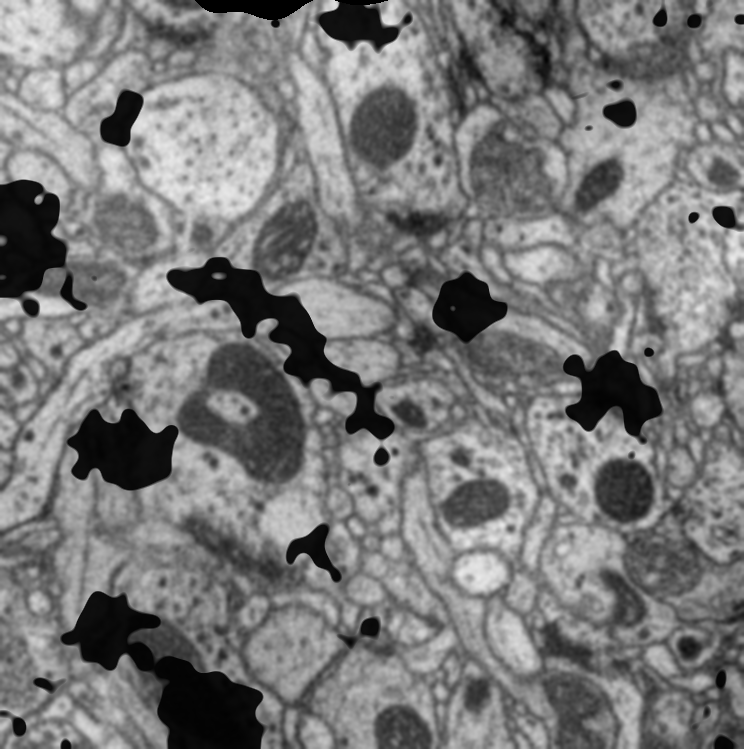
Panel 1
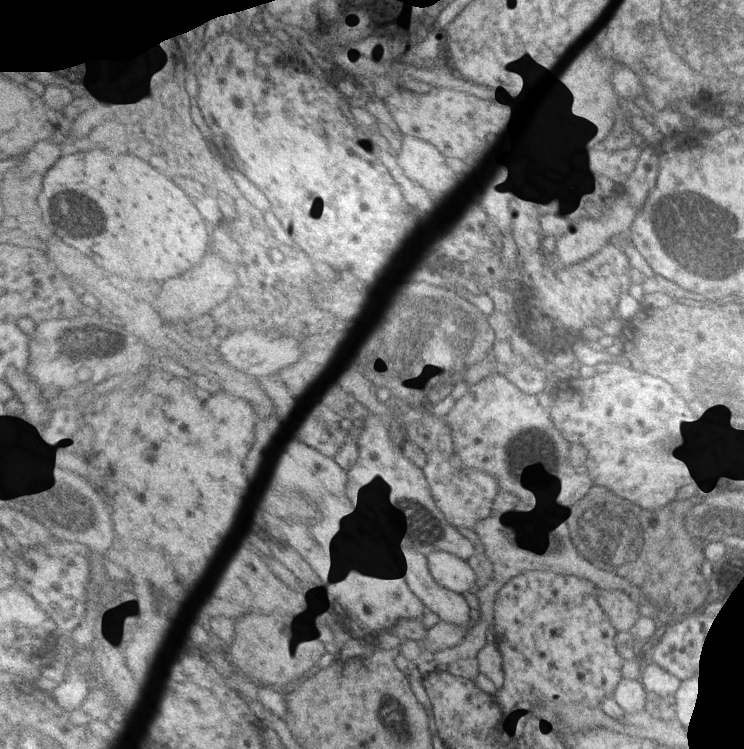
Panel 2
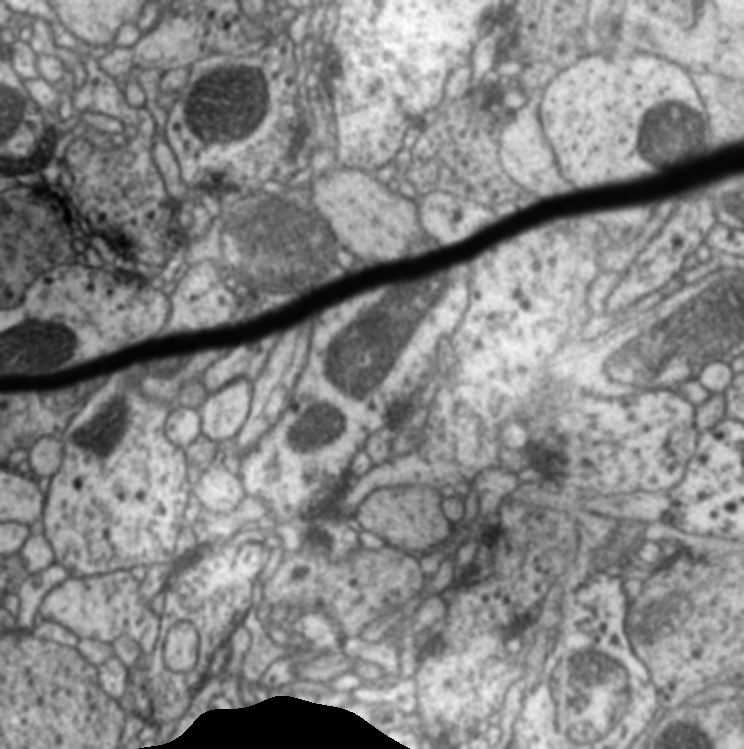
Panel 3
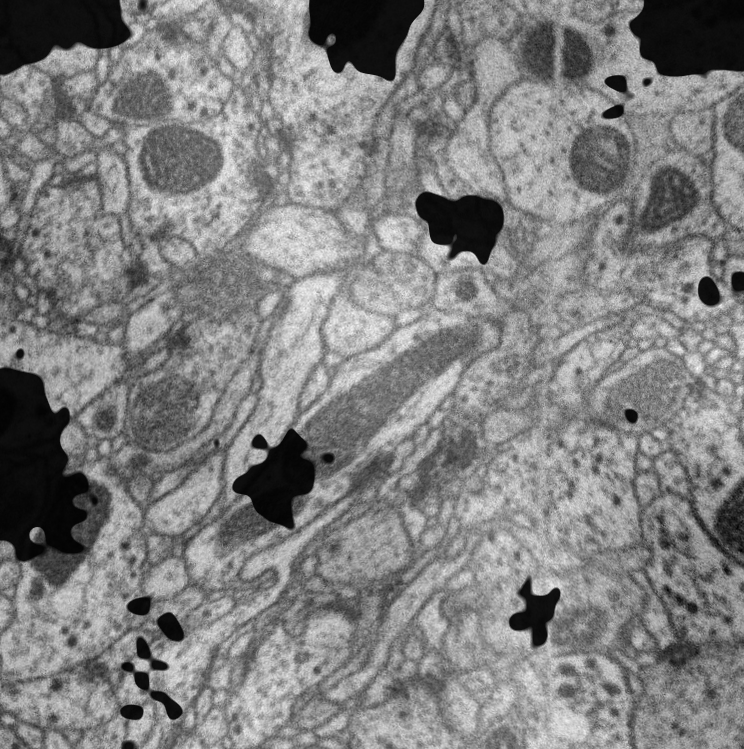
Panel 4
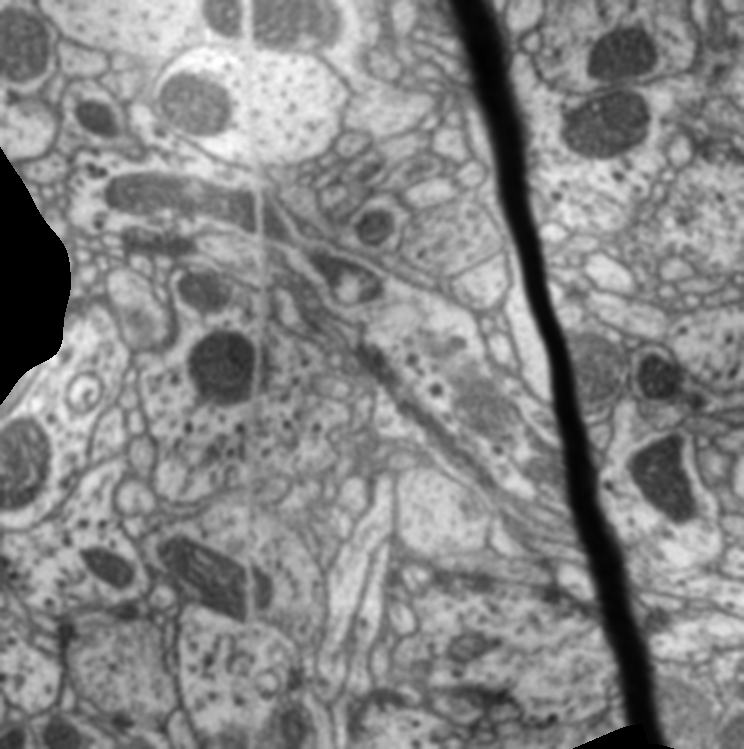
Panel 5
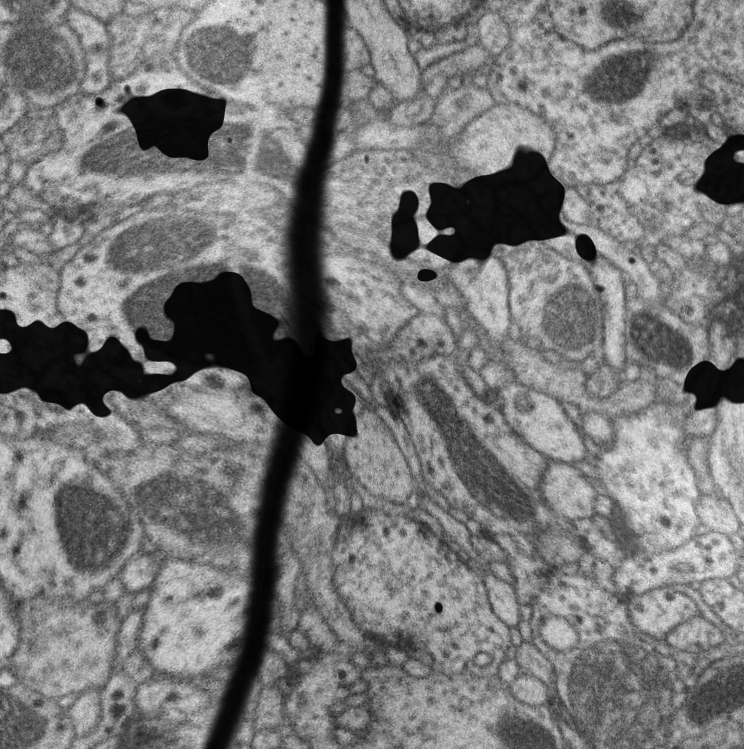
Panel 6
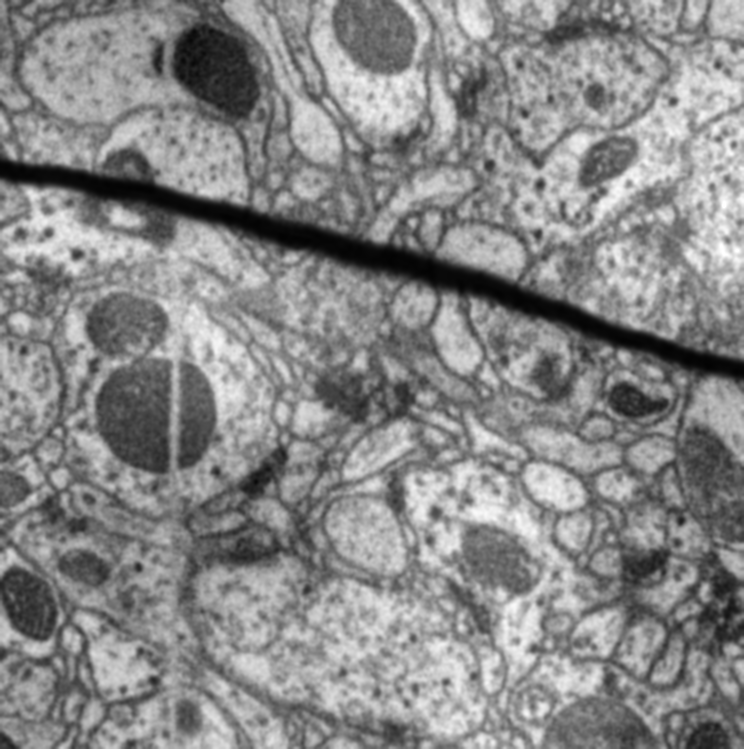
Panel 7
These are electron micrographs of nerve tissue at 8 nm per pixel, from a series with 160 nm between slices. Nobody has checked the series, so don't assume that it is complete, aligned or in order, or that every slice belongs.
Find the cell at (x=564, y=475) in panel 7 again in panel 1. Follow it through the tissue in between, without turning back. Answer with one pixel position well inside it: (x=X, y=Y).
(x=486, y=573)

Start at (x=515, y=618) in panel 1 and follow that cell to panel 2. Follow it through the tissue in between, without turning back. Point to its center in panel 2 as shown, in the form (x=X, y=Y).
(x=449, y=604)

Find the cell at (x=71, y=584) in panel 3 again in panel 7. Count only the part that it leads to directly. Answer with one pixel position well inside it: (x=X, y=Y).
(x=646, y=640)

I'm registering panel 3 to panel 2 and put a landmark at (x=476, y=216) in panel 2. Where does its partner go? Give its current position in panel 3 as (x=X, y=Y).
(x=193, y=128)

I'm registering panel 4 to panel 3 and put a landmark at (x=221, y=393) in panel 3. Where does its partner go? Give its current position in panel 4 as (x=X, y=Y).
(x=176, y=499)

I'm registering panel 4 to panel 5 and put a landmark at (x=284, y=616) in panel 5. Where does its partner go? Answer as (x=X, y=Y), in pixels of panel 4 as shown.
(x=512, y=647)

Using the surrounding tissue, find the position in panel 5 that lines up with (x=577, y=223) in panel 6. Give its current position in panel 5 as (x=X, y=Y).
(x=596, y=275)

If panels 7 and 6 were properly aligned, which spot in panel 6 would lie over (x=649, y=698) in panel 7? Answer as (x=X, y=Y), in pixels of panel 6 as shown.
(x=673, y=644)

